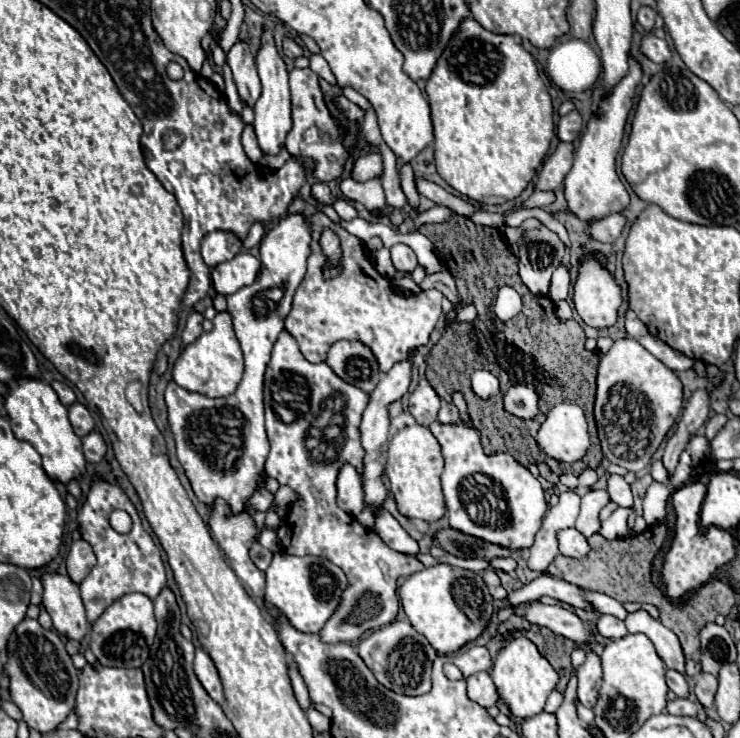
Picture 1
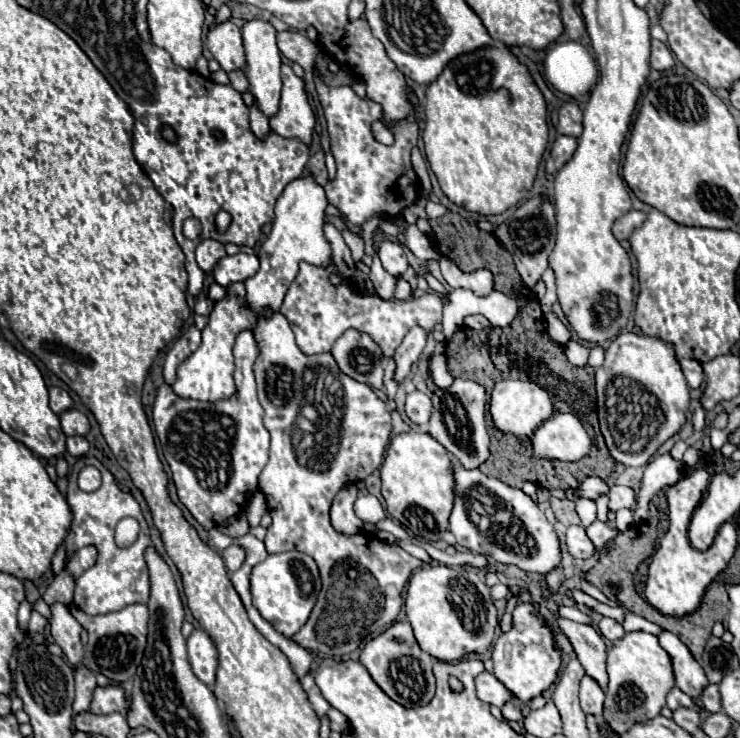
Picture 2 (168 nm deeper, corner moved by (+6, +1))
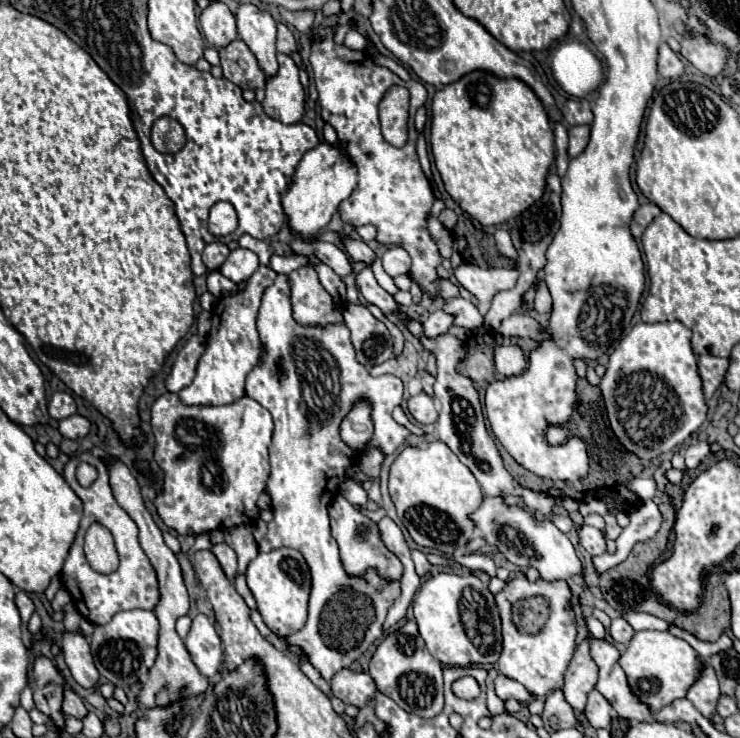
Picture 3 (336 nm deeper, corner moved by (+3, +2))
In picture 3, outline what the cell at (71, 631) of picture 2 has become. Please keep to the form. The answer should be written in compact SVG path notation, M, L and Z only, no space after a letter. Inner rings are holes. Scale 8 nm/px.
M65 633L63 641L61 641L61 649L63 649L63 657L67 667L71 669L73 679L85 687L85 689L97 689L99 687L99 671L93 665L93 657L91 657L91 649L87 639L83 639L81 635L75 633Z

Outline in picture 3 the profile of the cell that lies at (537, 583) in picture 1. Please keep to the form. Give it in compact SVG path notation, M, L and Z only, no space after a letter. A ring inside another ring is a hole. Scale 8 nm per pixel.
M629 613L629 615L625 615L625 619L629 621L629 625L631 625L635 631L641 631L641 629L667 631L667 629L671 627L671 623L667 623L665 619L659 619L659 617L649 615L649 613Z

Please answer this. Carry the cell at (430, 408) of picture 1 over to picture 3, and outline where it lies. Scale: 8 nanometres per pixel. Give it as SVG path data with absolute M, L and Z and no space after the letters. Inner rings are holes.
M419 393L415 397L409 397L407 409L413 415L413 419L421 425L429 425L429 423L437 421L437 409L433 403L433 397L429 397L427 393Z

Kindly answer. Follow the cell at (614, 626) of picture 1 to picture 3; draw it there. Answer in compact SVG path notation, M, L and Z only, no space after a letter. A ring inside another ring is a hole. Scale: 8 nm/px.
M617 617L617 619L613 619L613 623L611 623L611 629L609 629L609 633L611 633L611 637L615 639L615 643L629 643L631 641L631 637L635 635L635 631L633 631L633 627L623 619L623 617Z

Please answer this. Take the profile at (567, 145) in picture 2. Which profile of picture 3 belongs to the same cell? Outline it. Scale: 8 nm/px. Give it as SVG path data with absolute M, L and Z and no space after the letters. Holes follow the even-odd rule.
M589 125L569 127L569 131L567 131L569 133L569 157L577 157L587 147L589 131L591 131Z

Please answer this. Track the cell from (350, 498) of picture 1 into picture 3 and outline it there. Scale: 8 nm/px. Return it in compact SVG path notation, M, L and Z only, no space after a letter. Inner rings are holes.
M337 495L331 501L329 519L331 519L331 535L335 537L335 541L339 545L343 569L349 577L363 577L367 569L375 569L379 573L379 577L383 577L385 581L399 581L401 579L403 563L399 561L399 557L393 551L389 551L385 547L375 521L365 517L361 511L355 511L353 505L341 495Z

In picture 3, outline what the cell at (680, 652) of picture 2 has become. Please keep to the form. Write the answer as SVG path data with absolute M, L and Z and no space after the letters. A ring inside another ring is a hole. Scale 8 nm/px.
M707 665L699 677L699 681L687 691L687 699L695 705L695 709L705 715L707 719L713 719L713 715L717 713L715 711L715 705L717 705L717 699L719 699L719 683L717 683L717 677L715 677L715 671Z

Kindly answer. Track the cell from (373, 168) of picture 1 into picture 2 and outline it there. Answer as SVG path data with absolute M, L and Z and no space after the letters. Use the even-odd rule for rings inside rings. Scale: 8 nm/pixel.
M314 76L314 82L328 122L332 154L336 158L338 168L336 180L330 180L324 186L328 202L334 204L356 226L362 226L362 222L372 214L380 214L382 218L400 216L402 208L416 202L418 194L418 178L410 164L410 152L418 140L416 120L408 118L404 122L390 126L396 144L378 144L370 128L374 120L382 120L382 108L376 102L360 100L350 86L330 88L322 84L320 76Z

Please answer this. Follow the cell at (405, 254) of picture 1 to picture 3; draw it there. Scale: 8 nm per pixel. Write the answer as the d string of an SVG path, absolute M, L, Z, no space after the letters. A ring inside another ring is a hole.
M391 245L391 247L385 251L385 255L383 255L381 259L383 259L383 269L385 269L391 277L409 273L411 257L409 257L409 253L407 253L403 247Z

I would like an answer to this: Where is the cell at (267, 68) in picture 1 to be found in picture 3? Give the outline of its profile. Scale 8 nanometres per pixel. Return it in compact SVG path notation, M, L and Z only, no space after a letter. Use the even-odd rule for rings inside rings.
M241 3L235 13L239 39L247 43L247 47L255 53L259 65L265 75L271 77L277 73L277 49L275 49L275 21L273 17L259 9L253 3Z

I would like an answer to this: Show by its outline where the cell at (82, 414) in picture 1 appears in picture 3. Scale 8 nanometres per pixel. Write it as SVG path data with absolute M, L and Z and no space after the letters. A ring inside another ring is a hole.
M71 415L71 417L59 421L59 433L67 439L81 441L87 435L87 431L89 431L89 421L81 415Z

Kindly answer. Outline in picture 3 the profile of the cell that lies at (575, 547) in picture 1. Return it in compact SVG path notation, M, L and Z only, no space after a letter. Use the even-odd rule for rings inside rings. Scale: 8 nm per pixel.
M583 525L579 529L579 541L587 549L589 555L603 555L605 553L605 537L599 529Z

